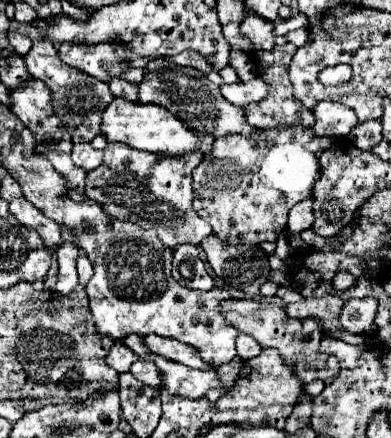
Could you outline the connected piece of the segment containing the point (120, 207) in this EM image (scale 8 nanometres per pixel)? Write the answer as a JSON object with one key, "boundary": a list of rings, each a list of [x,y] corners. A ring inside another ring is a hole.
{"boundary":[[[109,141],[103,149],[103,163],[87,173],[85,195],[105,207],[113,219],[133,221],[143,229],[155,229],[163,245],[179,243],[199,245],[211,235],[209,225],[195,213],[191,205],[191,173],[203,161],[203,153],[185,153],[185,157],[161,157],[145,153],[129,145]]]}

